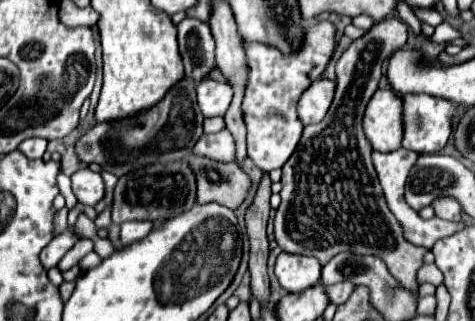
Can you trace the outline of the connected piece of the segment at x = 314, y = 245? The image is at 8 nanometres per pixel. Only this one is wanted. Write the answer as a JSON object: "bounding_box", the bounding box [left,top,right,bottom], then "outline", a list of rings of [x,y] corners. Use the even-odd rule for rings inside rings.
{"bounding_box":[274,17,428,295],"outline":[[[388,17],[380,23],[374,23],[360,39],[354,39],[350,47],[342,53],[342,57],[336,63],[336,97],[326,119],[316,125],[304,127],[300,145],[296,147],[292,159],[288,159],[288,163],[282,167],[282,191],[280,191],[282,203],[274,217],[274,235],[282,251],[312,255],[322,265],[328,263],[328,259],[332,259],[332,255],[340,251],[380,257],[386,263],[390,275],[396,277],[398,285],[410,291],[412,295],[418,295],[416,273],[424,265],[424,253],[428,249],[408,243],[404,237],[402,225],[388,209],[378,175],[370,161],[372,145],[366,139],[364,127],[362,127],[366,105],[376,93],[382,77],[382,65],[394,51],[406,45],[406,37],[408,37],[408,25],[402,23],[398,17]]]}

